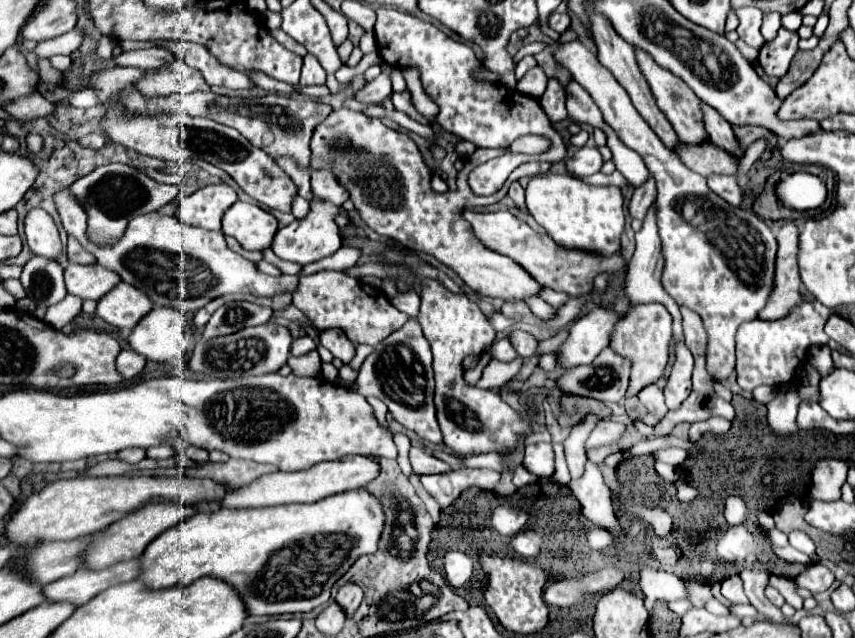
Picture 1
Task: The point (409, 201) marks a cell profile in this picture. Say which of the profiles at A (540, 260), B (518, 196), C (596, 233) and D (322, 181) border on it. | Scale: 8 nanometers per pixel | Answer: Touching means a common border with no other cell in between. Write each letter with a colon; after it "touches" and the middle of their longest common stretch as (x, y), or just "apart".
A: touches (495, 250)
B: touches (509, 186)
C: touches (540, 174)
D: touches (336, 178)

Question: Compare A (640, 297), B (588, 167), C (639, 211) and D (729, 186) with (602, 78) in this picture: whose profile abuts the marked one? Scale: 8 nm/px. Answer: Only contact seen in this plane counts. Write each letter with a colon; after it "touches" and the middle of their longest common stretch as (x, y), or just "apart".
A: touches (663, 260)
B: apart
C: touches (655, 188)
D: touches (719, 196)

